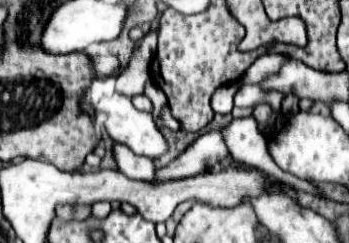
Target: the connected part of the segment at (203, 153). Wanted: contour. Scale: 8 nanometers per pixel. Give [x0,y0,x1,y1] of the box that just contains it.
[159,129,229,179]

